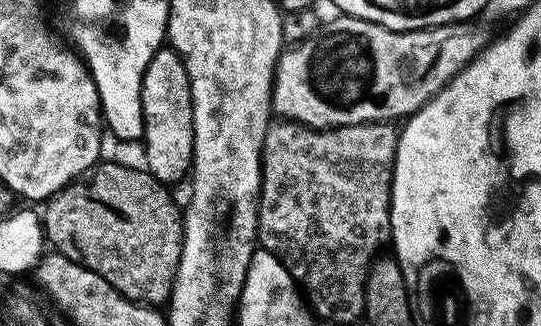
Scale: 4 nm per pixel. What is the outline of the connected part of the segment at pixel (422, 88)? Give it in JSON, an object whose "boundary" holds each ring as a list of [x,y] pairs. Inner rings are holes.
{"boundary":[[[337,16],[316,34],[282,53],[273,78],[273,114],[302,122],[314,130],[330,130],[351,124],[393,122],[408,119],[430,102],[468,62],[489,45],[491,34],[476,21],[430,26],[427,30],[388,30],[362,18]]]}

